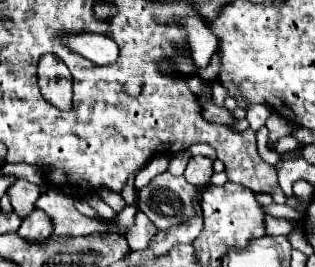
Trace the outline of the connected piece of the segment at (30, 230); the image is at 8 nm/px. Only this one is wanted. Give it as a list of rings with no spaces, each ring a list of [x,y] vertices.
[[[36,208],[34,212],[30,212],[24,218],[18,234],[22,238],[34,240],[34,242],[42,242],[44,238],[48,238],[52,234],[52,218],[48,214],[44,214],[44,210]]]

